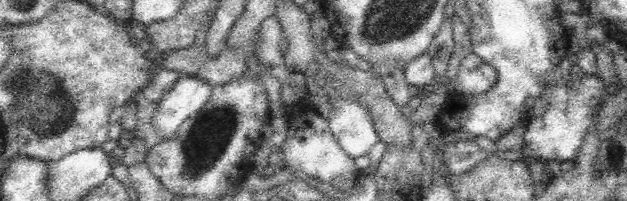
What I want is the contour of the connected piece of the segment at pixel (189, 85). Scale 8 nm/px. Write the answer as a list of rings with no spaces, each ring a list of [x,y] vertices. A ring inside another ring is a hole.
[[[181,75],[153,115],[153,126],[161,139],[170,138],[187,118],[194,117],[211,99],[211,93],[212,87],[204,79]]]

